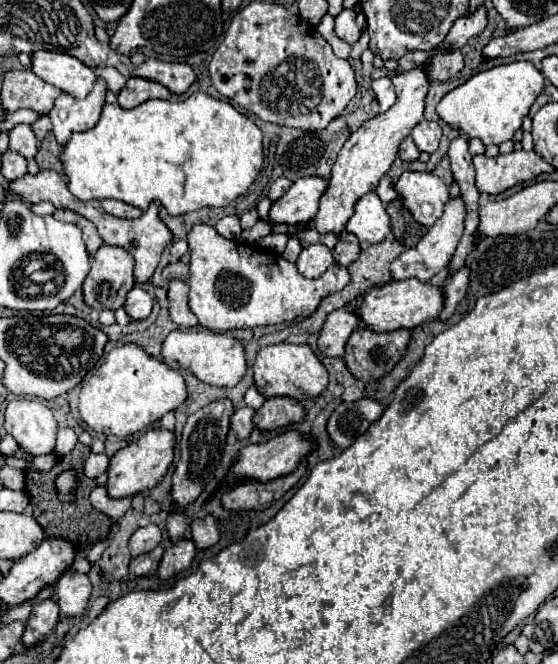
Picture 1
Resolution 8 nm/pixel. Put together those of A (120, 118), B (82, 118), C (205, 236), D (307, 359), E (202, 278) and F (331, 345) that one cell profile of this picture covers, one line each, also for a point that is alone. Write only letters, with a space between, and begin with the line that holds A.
A
B
C E
D
F

